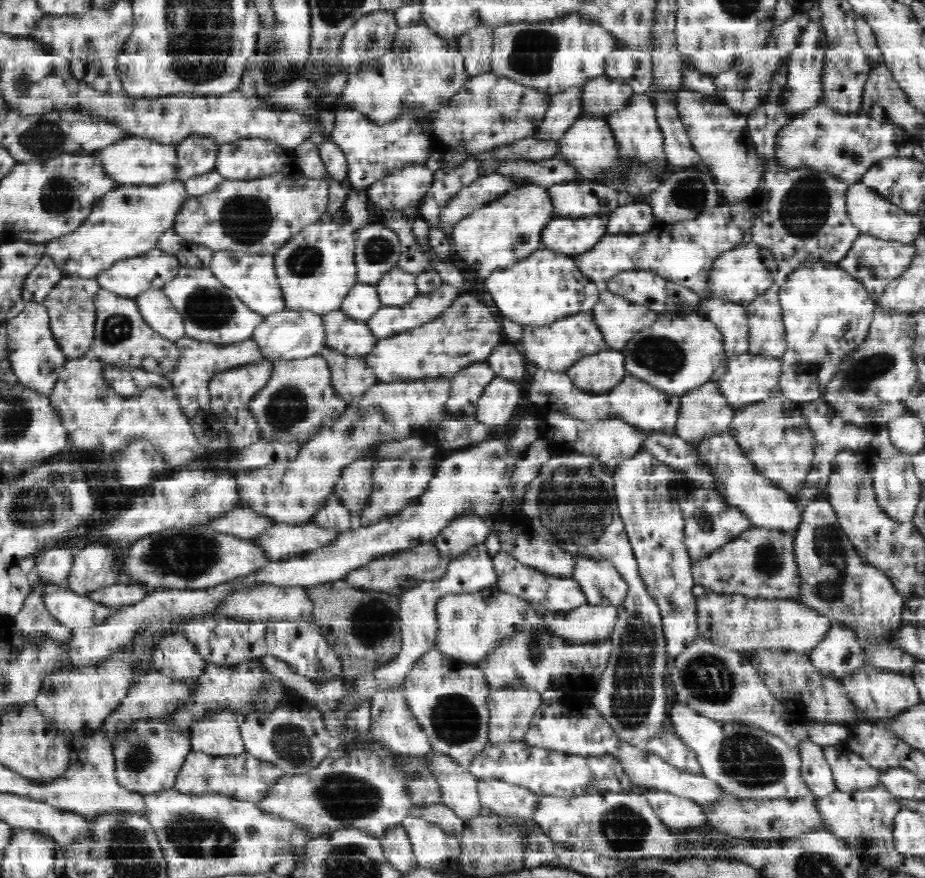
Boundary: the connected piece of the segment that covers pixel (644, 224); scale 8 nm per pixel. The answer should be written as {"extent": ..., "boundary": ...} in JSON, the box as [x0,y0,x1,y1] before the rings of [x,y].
{"extent":[607,201,657,234],"boundary":[[[630,201],[616,207],[608,216],[607,234],[642,234],[657,225],[650,203]]]}

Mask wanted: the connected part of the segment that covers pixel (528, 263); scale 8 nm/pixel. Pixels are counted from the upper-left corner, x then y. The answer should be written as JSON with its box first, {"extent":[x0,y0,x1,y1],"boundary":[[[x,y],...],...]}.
{"extent":[485,247,603,326],"boundary":[[[542,247],[520,262],[492,271],[485,280],[485,286],[499,310],[499,316],[522,326],[550,326],[566,316],[592,311],[603,288],[584,275],[572,258],[574,256],[564,256]]]}

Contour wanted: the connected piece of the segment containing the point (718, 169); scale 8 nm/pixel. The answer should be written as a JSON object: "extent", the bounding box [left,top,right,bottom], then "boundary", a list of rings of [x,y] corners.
{"extent":[676,87,766,203],"boundary":[[[684,87],[676,92],[676,101],[678,115],[683,122],[687,135],[693,144],[696,152],[702,157],[702,164],[707,168],[708,172],[718,187],[722,196],[729,203],[740,202],[749,197],[762,181],[764,174],[764,166],[766,166],[766,158],[760,158],[758,151],[755,149],[755,143],[752,142],[749,134],[746,115],[736,115],[732,108],[724,105],[719,101],[714,101],[708,95],[695,92]]]}

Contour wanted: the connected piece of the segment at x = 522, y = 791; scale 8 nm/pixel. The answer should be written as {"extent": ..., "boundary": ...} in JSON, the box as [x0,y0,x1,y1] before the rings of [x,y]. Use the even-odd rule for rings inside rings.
{"extent":[477,778,540,820],"boundary":[[[499,778],[477,779],[477,789],[482,807],[489,808],[495,815],[534,820],[540,796],[531,790]]]}

